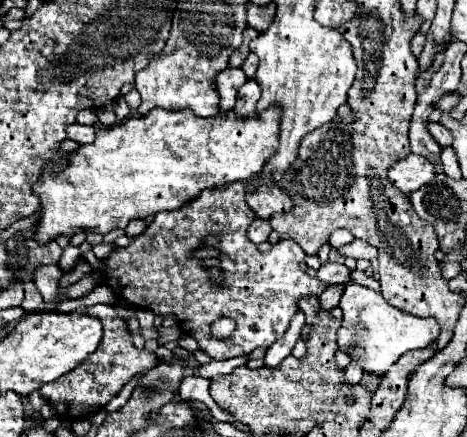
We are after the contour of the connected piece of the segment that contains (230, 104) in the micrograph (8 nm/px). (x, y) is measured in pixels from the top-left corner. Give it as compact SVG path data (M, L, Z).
M226 68L218 74L218 92L222 96L220 114L226 116L234 108L234 98L240 86L244 86L248 76L240 68Z

